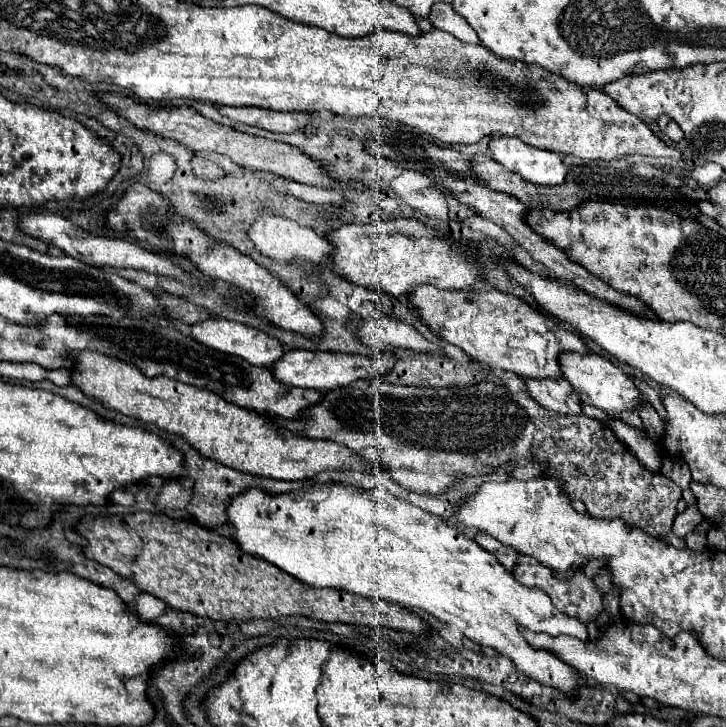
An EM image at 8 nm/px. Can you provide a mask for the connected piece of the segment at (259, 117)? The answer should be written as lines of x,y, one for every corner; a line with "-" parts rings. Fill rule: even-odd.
218,108
222,116
228,116
234,122
244,122
272,132
294,132
308,124
310,114
300,112
274,112
264,108

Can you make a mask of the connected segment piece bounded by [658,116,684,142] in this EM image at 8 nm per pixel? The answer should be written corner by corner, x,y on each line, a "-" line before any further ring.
660,116
660,118
658,118
658,126
660,126
660,130
662,130
662,132
664,132
668,138
672,138
674,142
680,142
680,140
684,138
684,134
682,134
680,126
678,126
676,122
672,122
670,118

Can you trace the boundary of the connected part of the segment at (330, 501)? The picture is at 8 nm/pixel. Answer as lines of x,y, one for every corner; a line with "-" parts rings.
328,482
308,490
296,490
292,494
264,494
264,490
252,488
232,498
232,502
226,506
226,516
232,540
244,554
260,558
308,586
342,588
352,594
378,598
408,608
420,608
432,614
436,620
460,628
460,632
472,642
494,648
502,656
508,656
516,664
518,672
524,672
542,684
570,692
580,682
580,674
554,654
530,648
518,632
518,624
532,632
546,632
550,636
568,634
580,640
588,640
586,626
570,616
556,616
556,608
542,590
532,590
518,584
488,550
464,536
454,524
420,510
410,502
390,496
384,486
360,490
356,486

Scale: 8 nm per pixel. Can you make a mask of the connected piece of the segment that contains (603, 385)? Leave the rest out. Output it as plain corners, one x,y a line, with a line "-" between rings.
564,352
560,354
560,370
562,378
570,382
584,404
606,410
608,414
622,414
626,410
634,410
636,404
644,402
640,392
634,388
634,382
628,374
624,374
618,366
614,366
608,358
600,354
580,354
580,352

